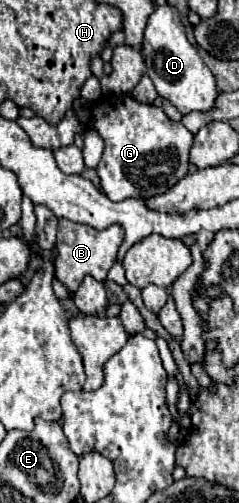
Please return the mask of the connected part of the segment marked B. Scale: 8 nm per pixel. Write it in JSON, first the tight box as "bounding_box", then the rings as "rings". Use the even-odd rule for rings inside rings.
{"bounding_box":[56,220,124,292],"rings":[[[60,220],[58,224],[58,258],[56,258],[56,278],[68,288],[68,292],[76,292],[82,278],[90,274],[98,282],[106,280],[106,274],[110,266],[116,262],[116,252],[122,244],[124,232],[120,230],[120,224],[112,224],[106,230],[94,230],[90,226],[72,222],[72,220]]]}

